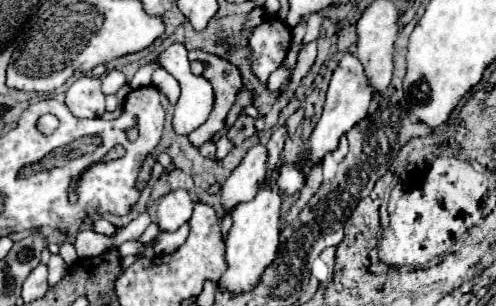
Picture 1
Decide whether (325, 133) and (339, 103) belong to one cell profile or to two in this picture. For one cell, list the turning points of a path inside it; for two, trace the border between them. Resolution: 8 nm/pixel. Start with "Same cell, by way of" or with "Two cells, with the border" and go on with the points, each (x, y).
Same cell, by way of (332, 119)

